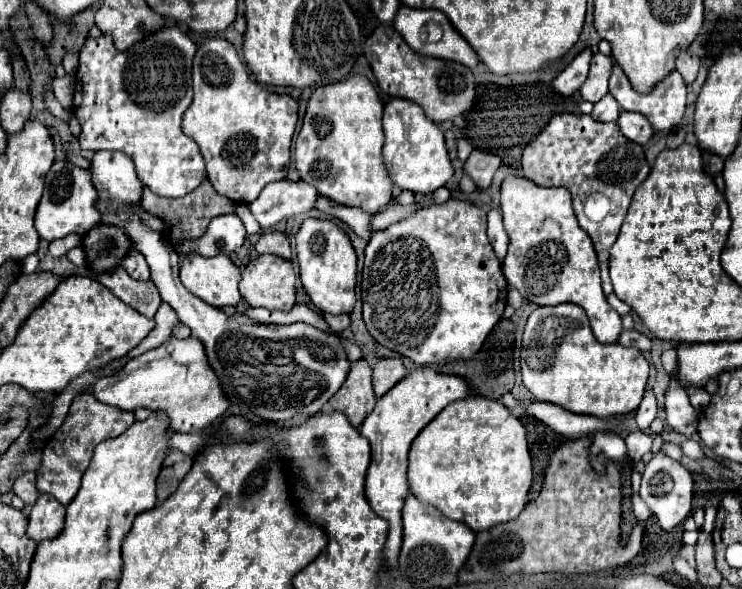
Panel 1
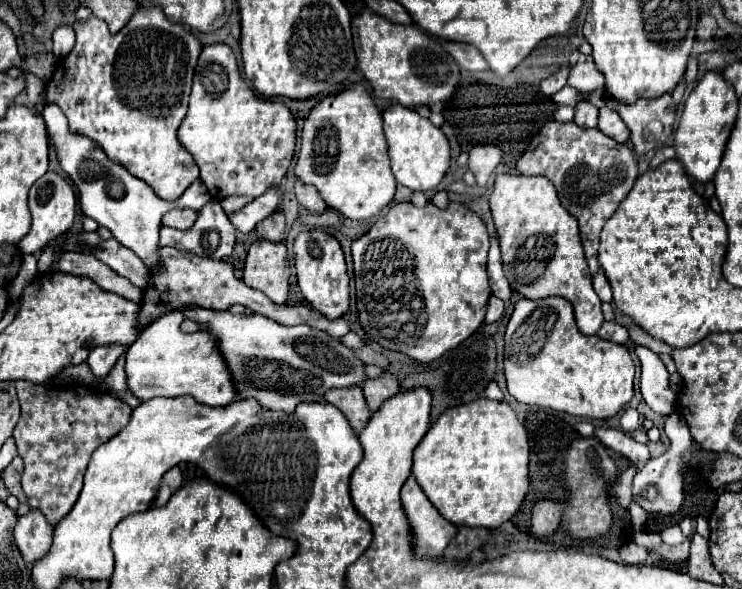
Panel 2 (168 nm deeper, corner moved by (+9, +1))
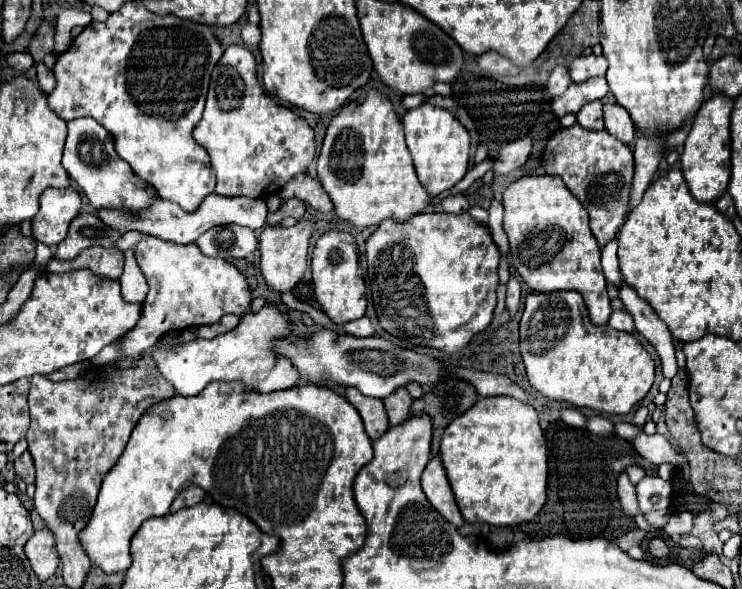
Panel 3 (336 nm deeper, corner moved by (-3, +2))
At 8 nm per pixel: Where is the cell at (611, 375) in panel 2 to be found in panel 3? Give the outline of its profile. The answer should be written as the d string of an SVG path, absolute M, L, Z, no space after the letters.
M578 291L530 293L520 321L520 355L526 367L528 383L550 401L570 403L578 409L592 409L610 415L626 415L638 401L646 397L654 381L654 361L642 343L630 335L612 329L610 325L596 327L588 319L588 309Z

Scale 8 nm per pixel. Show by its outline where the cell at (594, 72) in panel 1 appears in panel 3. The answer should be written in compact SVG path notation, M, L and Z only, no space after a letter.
M588 55L588 57L578 57L572 65L570 65L570 77L574 83L582 83L590 77L598 77L598 75L606 75L606 59L604 57L596 57L596 55Z

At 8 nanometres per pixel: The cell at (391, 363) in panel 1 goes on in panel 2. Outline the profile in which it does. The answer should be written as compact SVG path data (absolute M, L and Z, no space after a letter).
M386 372L380 378L368 378L368 382L364 382L362 390L364 390L370 410L376 412L376 410L380 410L380 406L386 400L390 400L392 396L396 396L400 392L400 386L398 386L398 380Z

